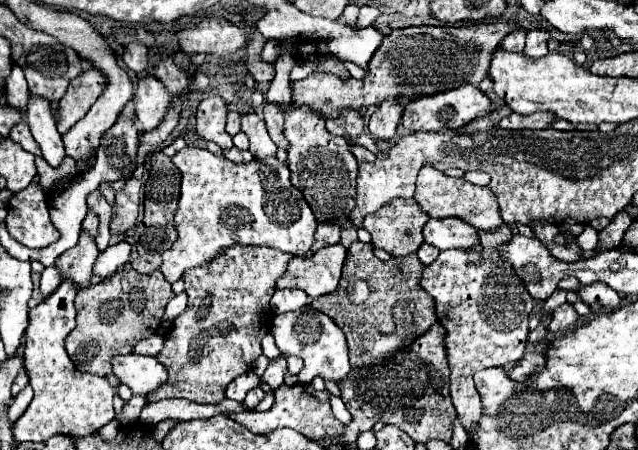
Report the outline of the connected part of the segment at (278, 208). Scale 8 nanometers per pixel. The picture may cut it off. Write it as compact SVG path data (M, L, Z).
M185 147L171 159L181 171L181 195L179 195L179 209L175 211L175 229L177 239L171 249L163 251L161 273L169 283L175 283L185 269L207 265L219 251L239 243L239 245L267 245L281 249L285 253L305 257L313 245L313 233L317 227L317 219L303 199L301 191L289 183L289 167L281 163L277 157L267 159L253 159L249 163L233 163L223 155L213 155L203 147Z

